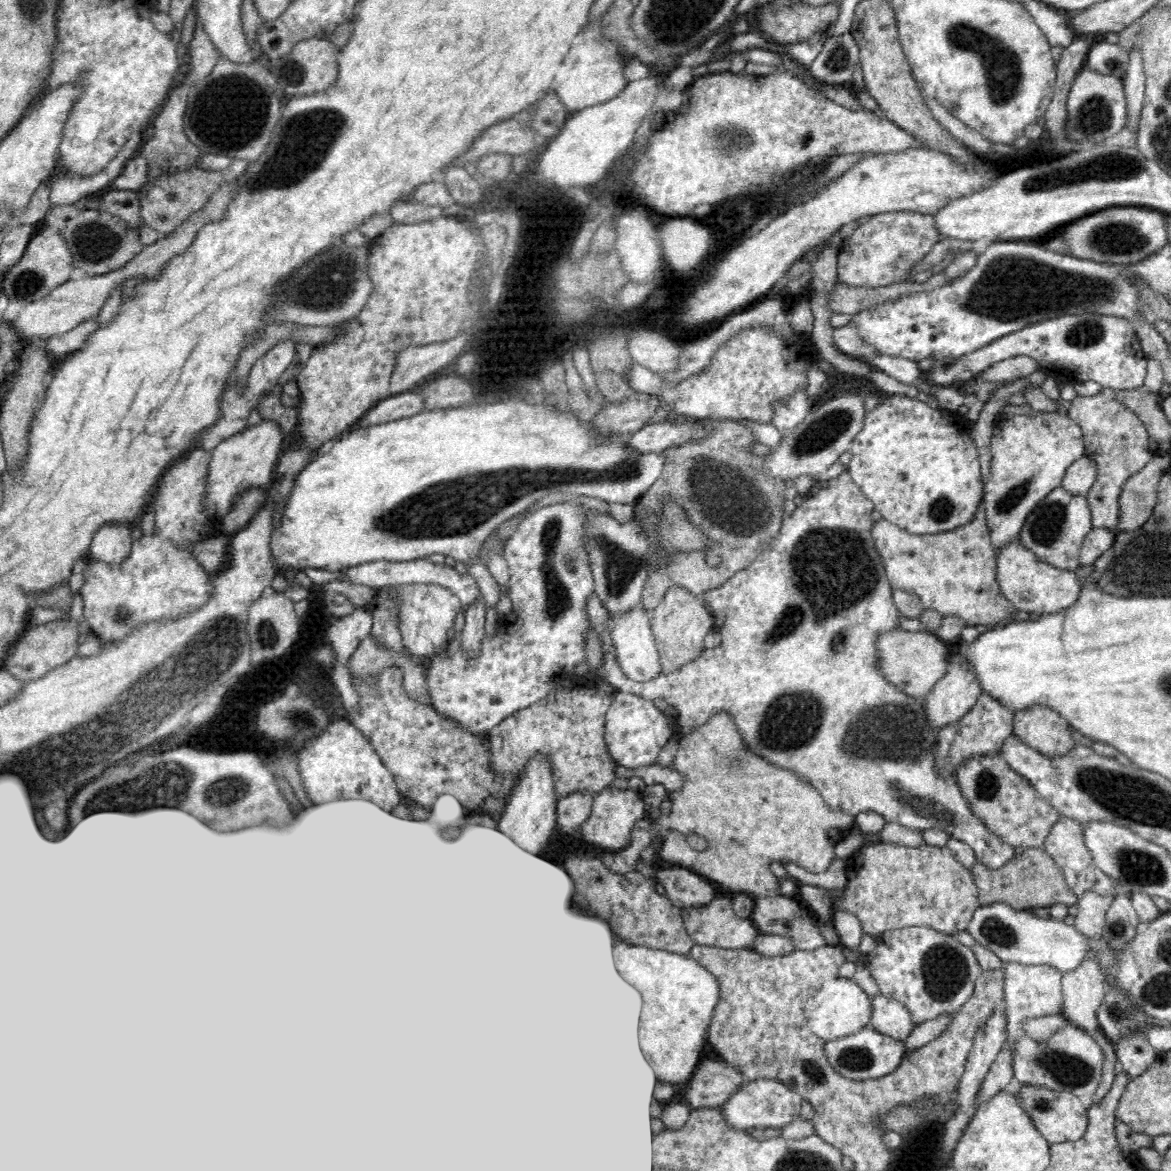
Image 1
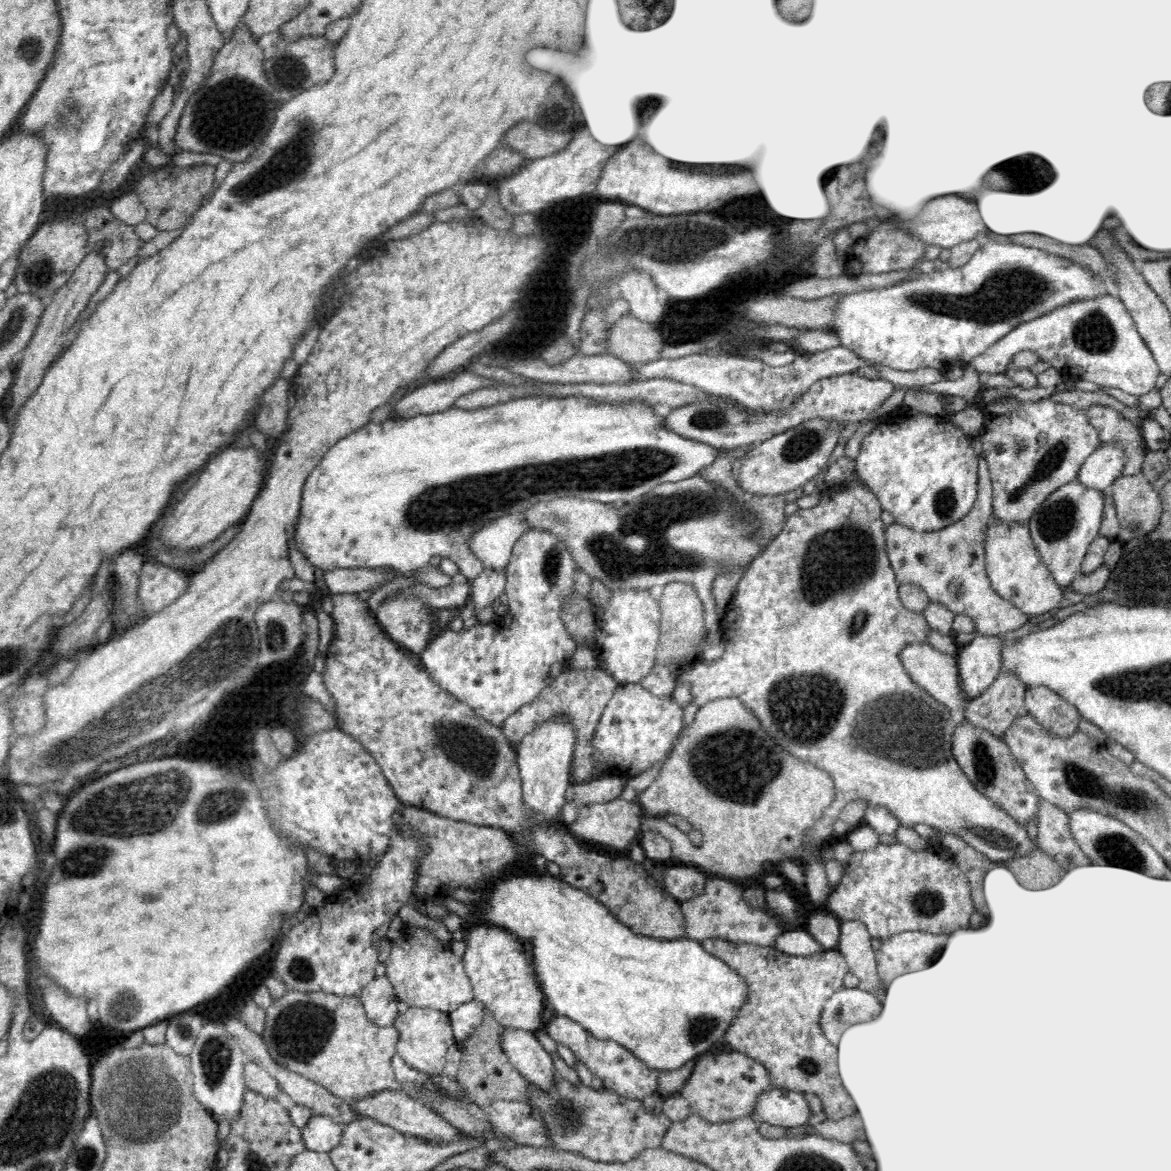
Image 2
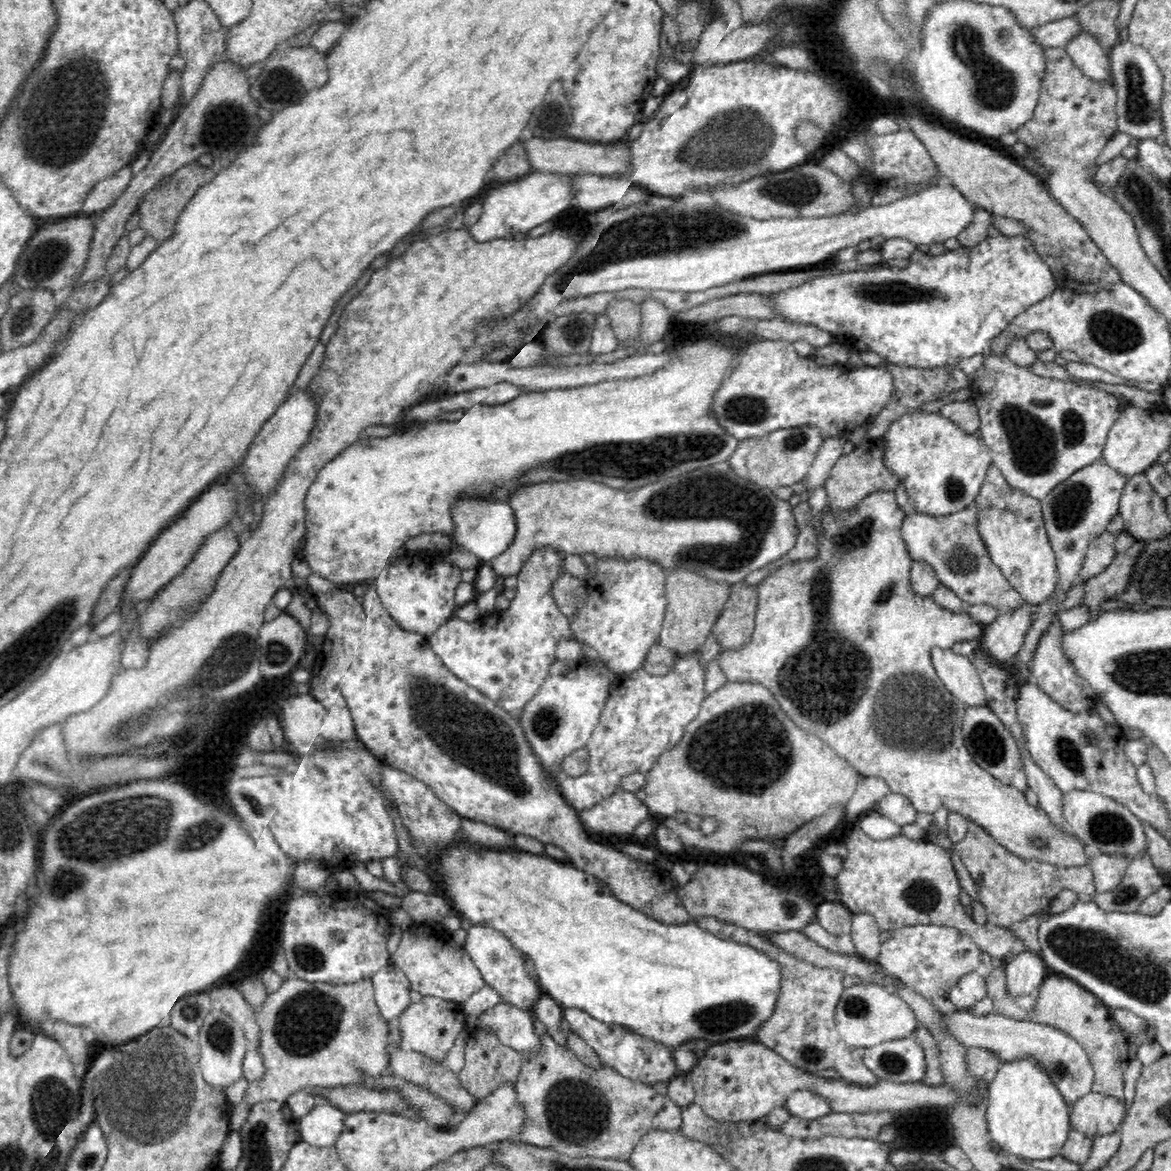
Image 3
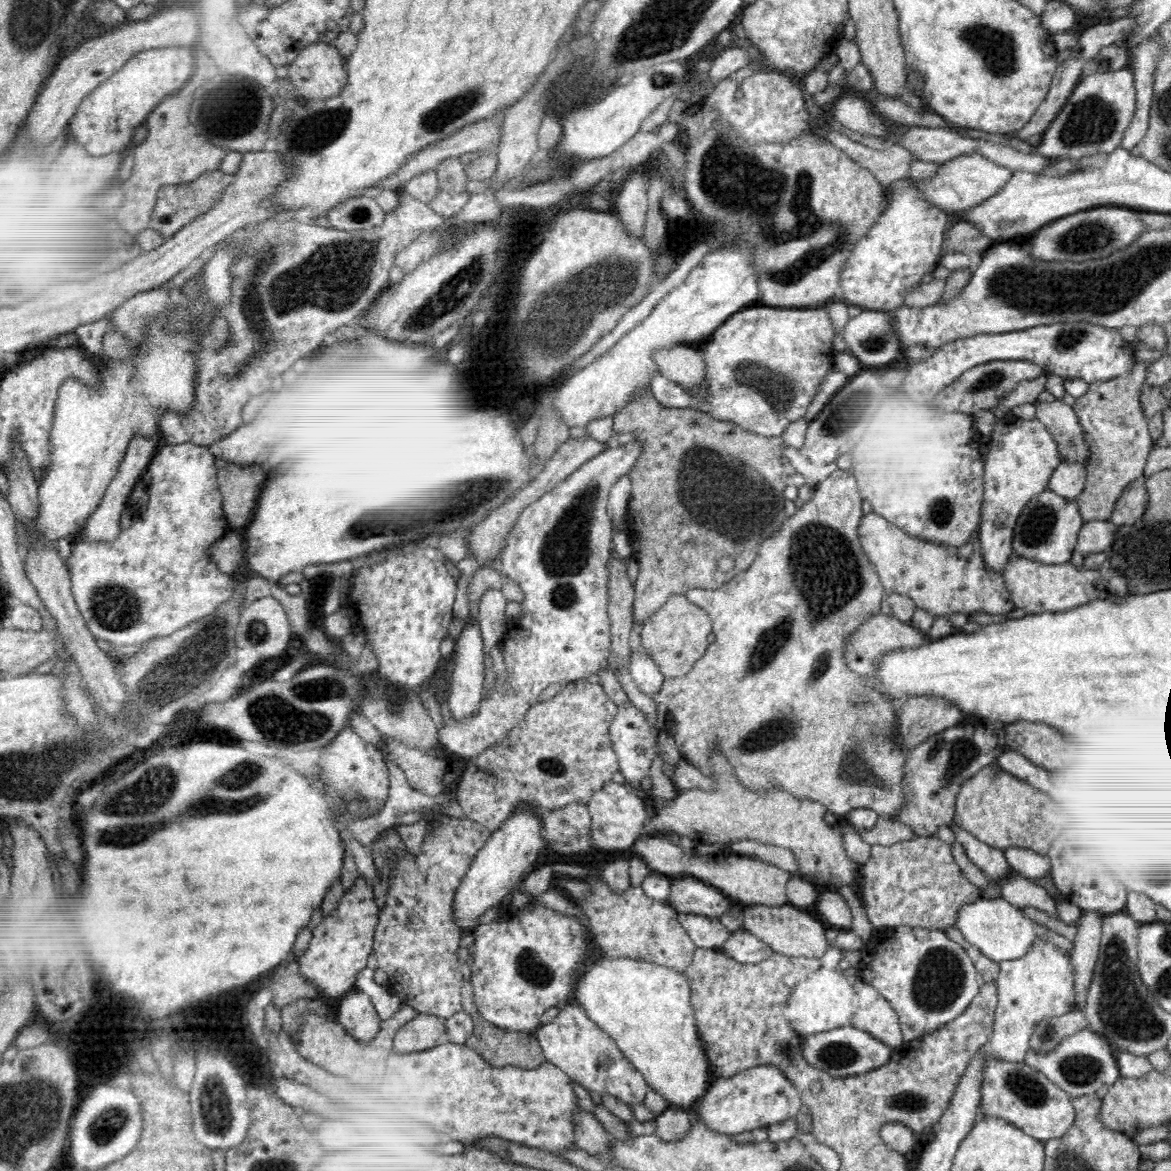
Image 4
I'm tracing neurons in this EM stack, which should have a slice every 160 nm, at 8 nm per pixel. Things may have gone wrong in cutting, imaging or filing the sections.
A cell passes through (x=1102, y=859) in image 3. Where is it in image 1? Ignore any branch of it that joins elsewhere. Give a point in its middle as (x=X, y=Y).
(x=1093, y=909)

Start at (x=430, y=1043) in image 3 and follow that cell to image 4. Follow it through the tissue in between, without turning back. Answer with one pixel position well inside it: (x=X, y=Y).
(x=425, y=1032)

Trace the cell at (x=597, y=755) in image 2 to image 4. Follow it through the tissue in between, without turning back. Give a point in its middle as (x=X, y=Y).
(x=634, y=740)

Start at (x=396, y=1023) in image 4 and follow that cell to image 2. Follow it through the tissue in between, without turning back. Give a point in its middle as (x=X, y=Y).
(x=325, y=1038)

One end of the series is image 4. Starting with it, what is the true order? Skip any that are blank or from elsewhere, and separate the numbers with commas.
4, 1, 2, 3

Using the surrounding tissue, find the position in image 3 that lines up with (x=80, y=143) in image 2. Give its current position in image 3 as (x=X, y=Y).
(x=74, y=153)

